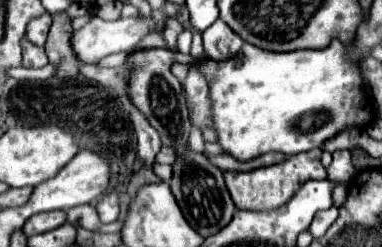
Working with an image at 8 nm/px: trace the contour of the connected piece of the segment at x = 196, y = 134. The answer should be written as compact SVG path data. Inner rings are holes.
M190 118L190 123L192 125L191 135L188 140L188 146L190 146L190 149L192 151L196 152L204 152L205 151L205 140L203 138L203 135L199 129L194 126L193 122Z

